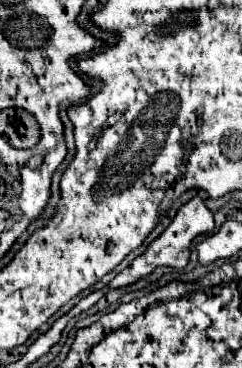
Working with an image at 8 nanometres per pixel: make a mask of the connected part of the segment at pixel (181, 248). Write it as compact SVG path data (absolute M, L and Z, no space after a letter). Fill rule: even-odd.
M200 197L190 199L186 205L182 205L182 207L178 209L178 213L176 213L174 221L170 223L170 227L166 227L164 233L162 233L158 239L154 239L154 241L148 245L148 249L146 249L140 257L136 257L136 259L132 261L132 265L130 265L128 269L120 271L120 273L114 277L114 281L108 285L108 289L118 289L118 287L132 285L132 283L136 283L138 279L148 277L156 267L162 267L162 265L164 265L164 267L178 267L178 269L180 269L180 267L186 267L188 261L190 261L190 243L192 243L192 239L198 237L198 235L202 235L202 233L210 233L212 229L214 229L212 211L204 205L204 201L202 201Z

